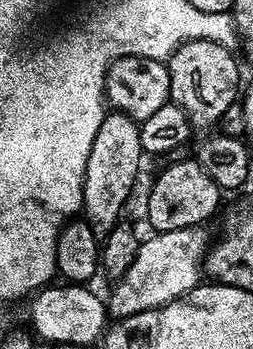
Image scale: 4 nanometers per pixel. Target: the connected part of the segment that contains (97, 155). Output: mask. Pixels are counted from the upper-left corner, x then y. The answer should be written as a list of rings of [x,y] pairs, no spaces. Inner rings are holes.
[[[106,111],[95,142],[91,146],[91,158],[87,158],[87,174],[83,182],[83,216],[99,238],[105,238],[122,219],[121,211],[137,184],[141,172],[140,123],[122,112]]]

